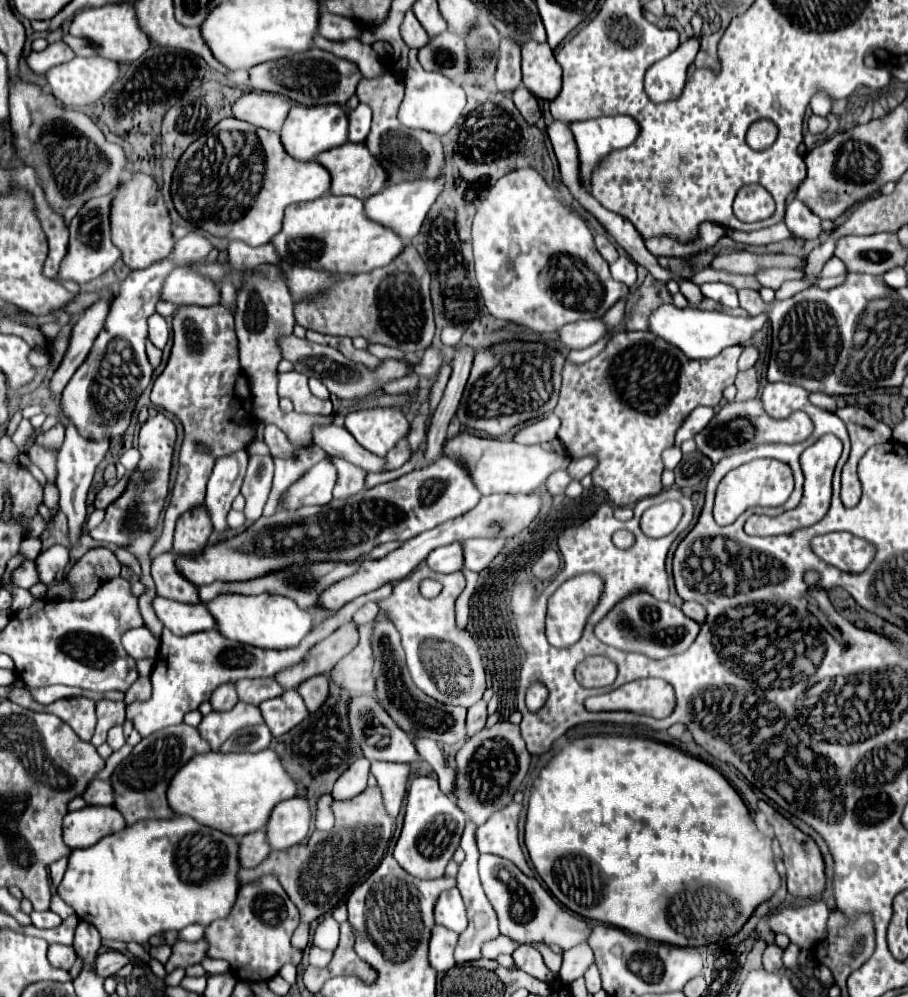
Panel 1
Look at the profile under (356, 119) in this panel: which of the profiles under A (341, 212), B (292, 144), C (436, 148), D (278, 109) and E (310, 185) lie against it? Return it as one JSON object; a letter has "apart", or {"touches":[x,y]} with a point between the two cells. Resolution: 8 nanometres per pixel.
{"A":"apart","B":{"touches":[347,126]},"C":{"touches":[371,118]},"D":"apart","E":"apart"}

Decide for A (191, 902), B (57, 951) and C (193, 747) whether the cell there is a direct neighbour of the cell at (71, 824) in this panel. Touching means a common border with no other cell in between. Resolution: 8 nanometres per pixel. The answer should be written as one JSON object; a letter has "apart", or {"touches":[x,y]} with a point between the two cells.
{"A":{"touches":[99,840]},"B":"apart","C":{"touches":[120,814]}}

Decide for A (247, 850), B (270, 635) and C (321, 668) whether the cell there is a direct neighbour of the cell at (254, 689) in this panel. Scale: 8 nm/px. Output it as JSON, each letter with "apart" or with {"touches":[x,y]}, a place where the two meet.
{"A":"apart","B":"apart","C":{"touches":[278,683]}}

